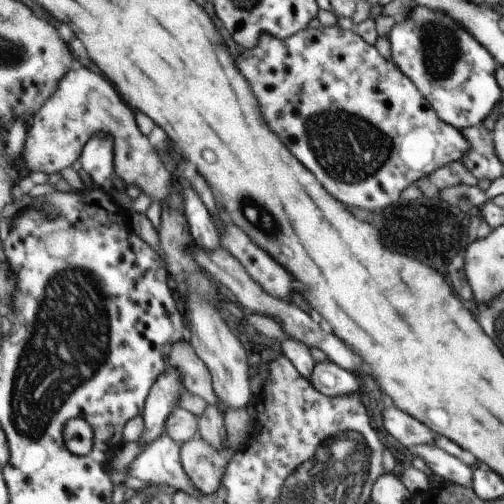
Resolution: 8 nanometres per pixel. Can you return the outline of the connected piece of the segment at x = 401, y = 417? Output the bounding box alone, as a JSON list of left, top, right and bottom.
[383,406,435,450]

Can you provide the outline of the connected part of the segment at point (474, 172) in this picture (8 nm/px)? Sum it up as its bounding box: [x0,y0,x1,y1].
[460,127,502,182]

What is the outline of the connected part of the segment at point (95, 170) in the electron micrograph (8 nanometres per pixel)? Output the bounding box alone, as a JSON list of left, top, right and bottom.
[80,135,113,191]

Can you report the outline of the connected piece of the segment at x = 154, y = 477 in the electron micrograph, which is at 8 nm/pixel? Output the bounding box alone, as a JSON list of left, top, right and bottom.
[129,434,205,498]

